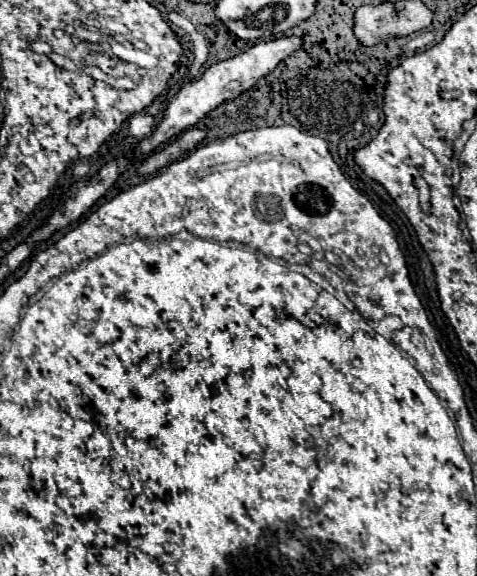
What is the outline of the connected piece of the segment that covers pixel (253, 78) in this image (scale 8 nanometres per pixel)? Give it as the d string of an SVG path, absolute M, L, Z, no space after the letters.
M281 37L281 39L273 39L267 43L257 43L253 47L249 47L247 51L239 53L233 59L225 59L219 61L215 65L211 65L199 79L187 83L181 87L181 91L175 95L175 99L169 103L163 121L153 129L153 135L143 139L137 147L137 153L153 153L155 147L159 147L161 143L169 141L173 135L193 127L195 123L199 123L207 113L211 113L213 109L217 109L221 103L239 97L241 93L245 93L247 89L251 89L261 77L269 75L279 61L283 61L285 57L289 57L293 51L297 51L301 47L301 37Z

